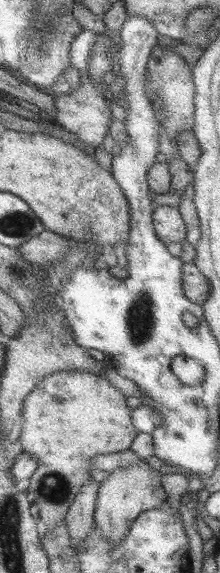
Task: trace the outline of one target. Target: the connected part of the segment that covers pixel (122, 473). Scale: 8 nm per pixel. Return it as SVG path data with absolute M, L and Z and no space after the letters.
M140 459L137 464L122 466L107 473L104 481L100 483L94 510L95 527L107 546L120 544L119 540L129 534L131 523L139 514L167 501L167 493L161 485L161 476L163 475L159 471L149 465L148 459Z

